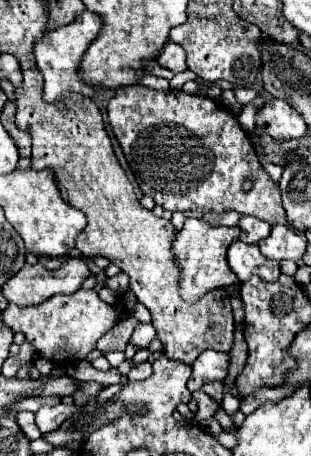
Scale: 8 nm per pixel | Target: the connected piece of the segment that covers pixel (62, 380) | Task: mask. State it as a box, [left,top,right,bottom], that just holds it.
[43,376,77,396]

